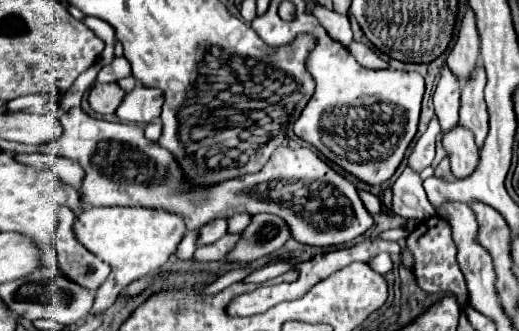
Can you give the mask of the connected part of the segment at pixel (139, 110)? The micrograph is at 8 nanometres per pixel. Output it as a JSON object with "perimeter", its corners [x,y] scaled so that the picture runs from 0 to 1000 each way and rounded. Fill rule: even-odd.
{"perimeter":[[[264,254],[237,296],[237,314],[225,326],[225,350],[233,356],[233,369],[287,375],[299,356],[306,356],[310,320],[314,320],[314,278]]]}

